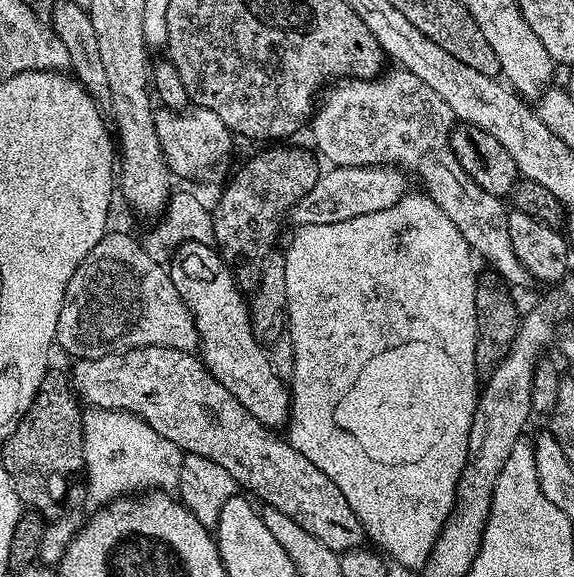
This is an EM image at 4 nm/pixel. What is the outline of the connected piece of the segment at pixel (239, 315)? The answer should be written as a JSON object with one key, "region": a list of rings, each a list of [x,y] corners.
{"region":[[[185,241],[176,253],[169,262],[168,272],[176,291],[180,291],[180,299],[194,317],[202,364],[260,423],[285,426],[290,419],[291,390],[256,343],[250,326],[250,307],[247,298],[242,298],[243,290],[234,282],[234,274],[210,245]]]}

